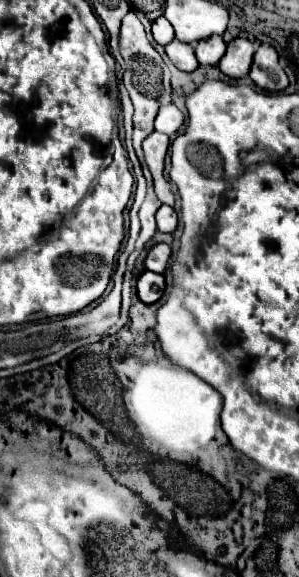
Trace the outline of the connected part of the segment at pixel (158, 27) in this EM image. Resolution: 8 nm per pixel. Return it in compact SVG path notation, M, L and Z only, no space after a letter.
M159 16L159 18L153 22L151 32L153 32L153 38L155 38L161 46L169 44L169 42L175 38L175 36L173 36L173 26L171 26L171 22L169 22L165 16Z

